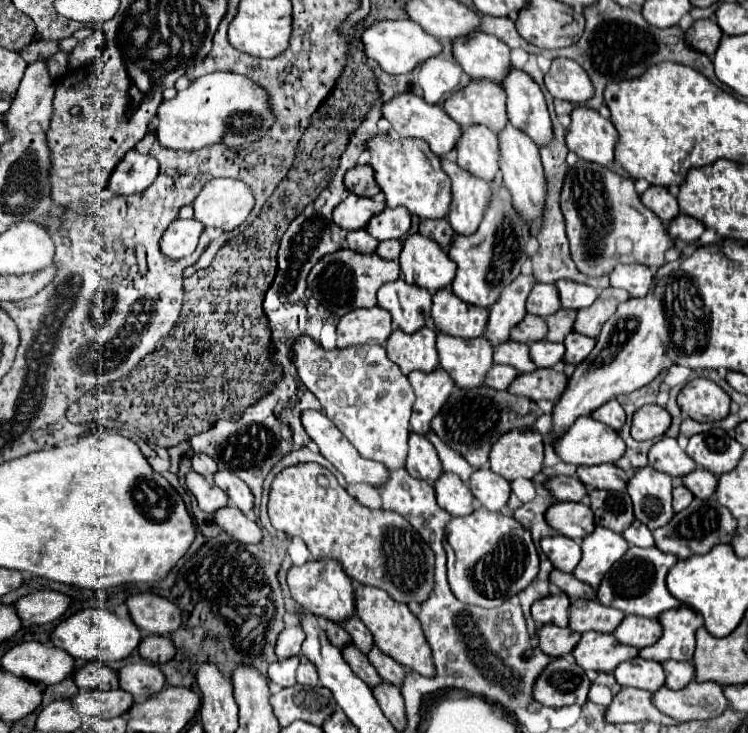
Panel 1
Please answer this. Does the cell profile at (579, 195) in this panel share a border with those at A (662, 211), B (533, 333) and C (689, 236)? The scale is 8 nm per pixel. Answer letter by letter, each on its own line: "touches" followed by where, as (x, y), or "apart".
A: touches (651, 210)
B: apart
C: touches (667, 233)

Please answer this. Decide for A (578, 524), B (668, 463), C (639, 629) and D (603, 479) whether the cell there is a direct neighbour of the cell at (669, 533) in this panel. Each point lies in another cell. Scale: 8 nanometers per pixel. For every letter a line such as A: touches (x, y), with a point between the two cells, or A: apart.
A: apart
B: apart
C: apart
D: apart

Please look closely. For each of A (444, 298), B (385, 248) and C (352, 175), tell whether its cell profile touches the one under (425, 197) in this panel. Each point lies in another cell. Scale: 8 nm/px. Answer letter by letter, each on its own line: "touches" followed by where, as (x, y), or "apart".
A: apart
B: apart
C: touches (374, 177)

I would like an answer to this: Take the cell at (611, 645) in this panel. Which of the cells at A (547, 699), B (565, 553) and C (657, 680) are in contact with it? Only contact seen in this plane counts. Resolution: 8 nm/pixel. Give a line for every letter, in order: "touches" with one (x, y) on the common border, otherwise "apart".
A: touches (580, 667)
B: apart
C: touches (624, 661)

